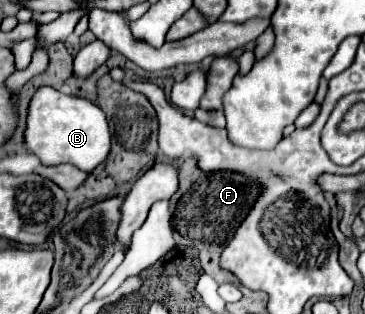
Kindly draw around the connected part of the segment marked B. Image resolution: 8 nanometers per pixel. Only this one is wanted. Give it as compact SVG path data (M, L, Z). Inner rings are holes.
M40 87L28 111L28 127L24 133L26 147L34 153L44 165L62 165L70 163L86 173L104 163L110 149L110 127L104 117L104 111L98 109L92 101L76 95L64 95L52 87Z

